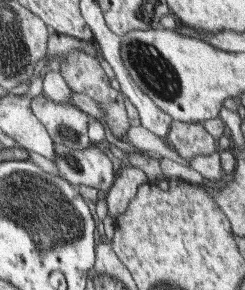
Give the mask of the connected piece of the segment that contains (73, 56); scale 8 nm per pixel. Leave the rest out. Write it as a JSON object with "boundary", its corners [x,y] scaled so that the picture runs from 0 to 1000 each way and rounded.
{"boundary":[[[298,172],[265,190],[253,190],[253,228],[245,252],[286,297],[294,314],[339,321],[380,345],[396,348],[429,390],[420,414],[461,466],[482,479],[510,479],[518,452],[535,441],[514,397],[514,362],[506,359],[510,328],[494,310],[457,303],[449,272],[416,238],[408,214],[376,200],[355,183],[322,172]]]}

